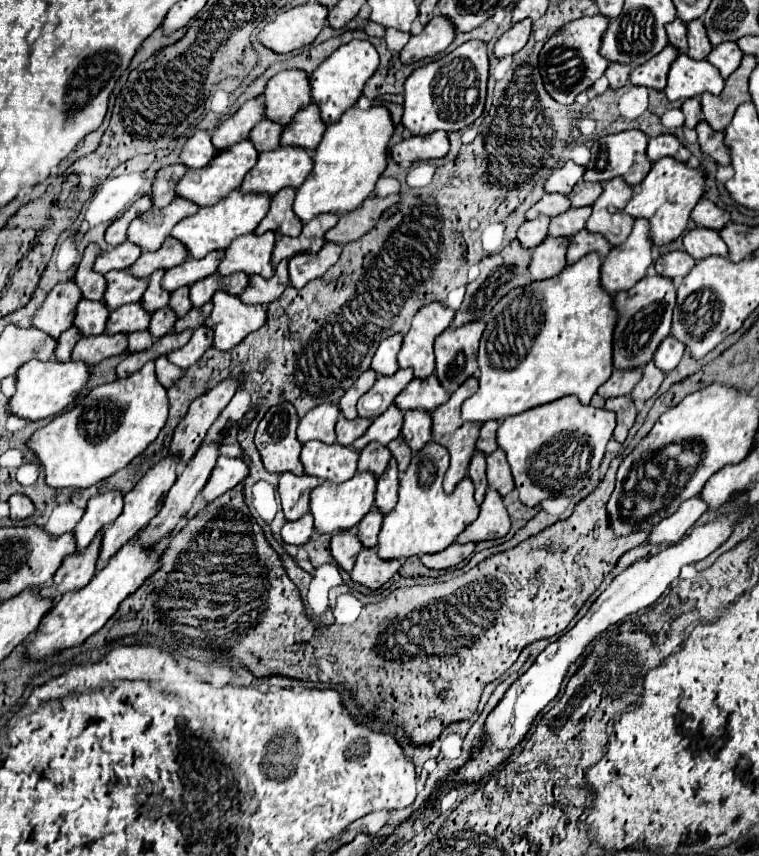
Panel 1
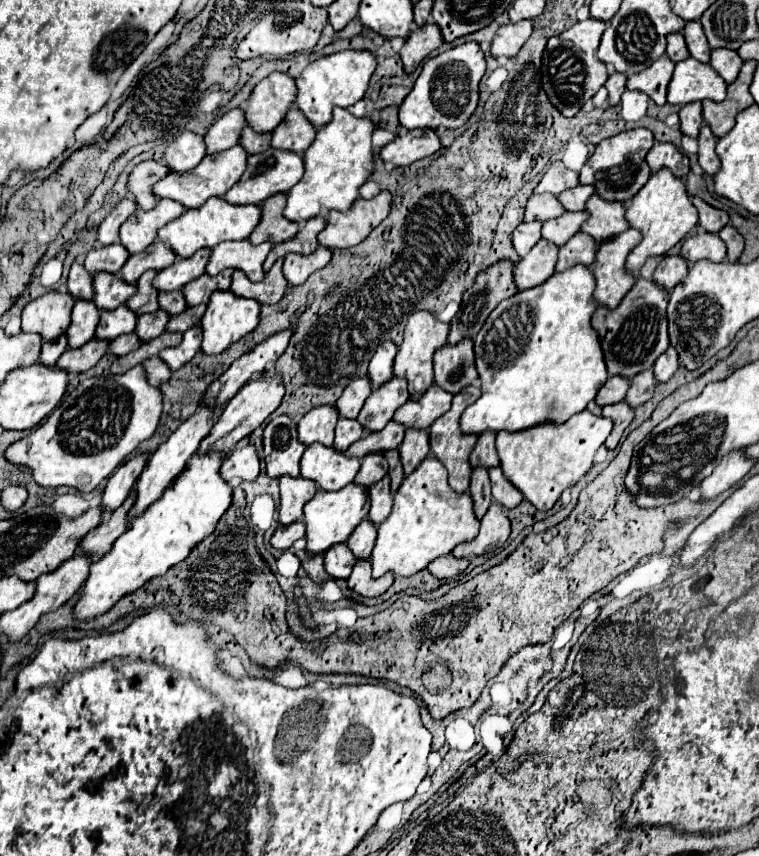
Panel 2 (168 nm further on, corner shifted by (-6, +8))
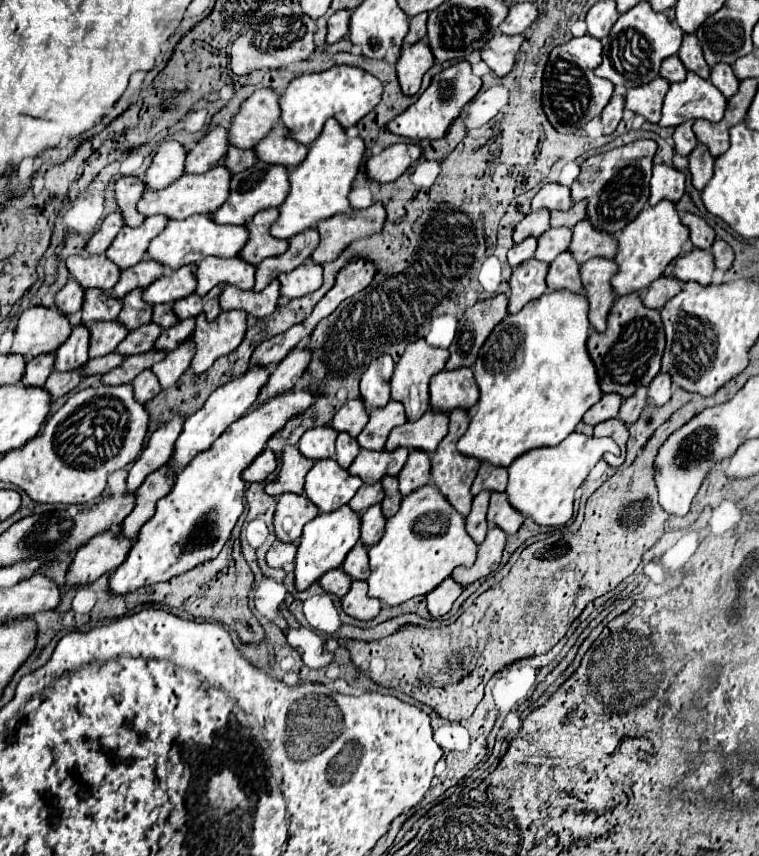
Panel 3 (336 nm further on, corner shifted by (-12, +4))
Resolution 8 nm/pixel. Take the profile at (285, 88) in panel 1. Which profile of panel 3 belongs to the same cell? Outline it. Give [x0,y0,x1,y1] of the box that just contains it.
[230,88,280,148]

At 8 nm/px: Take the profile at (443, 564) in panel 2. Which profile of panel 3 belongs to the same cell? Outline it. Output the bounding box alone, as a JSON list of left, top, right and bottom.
[426,576,462,618]

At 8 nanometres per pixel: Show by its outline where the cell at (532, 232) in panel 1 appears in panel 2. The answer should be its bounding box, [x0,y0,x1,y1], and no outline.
[512,224,540,256]

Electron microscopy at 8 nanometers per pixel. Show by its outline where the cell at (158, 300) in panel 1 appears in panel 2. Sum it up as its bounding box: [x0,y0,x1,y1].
[126,272,158,316]

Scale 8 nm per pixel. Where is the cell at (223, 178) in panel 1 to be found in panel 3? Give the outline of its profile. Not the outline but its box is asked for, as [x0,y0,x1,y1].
[138,166,232,220]

